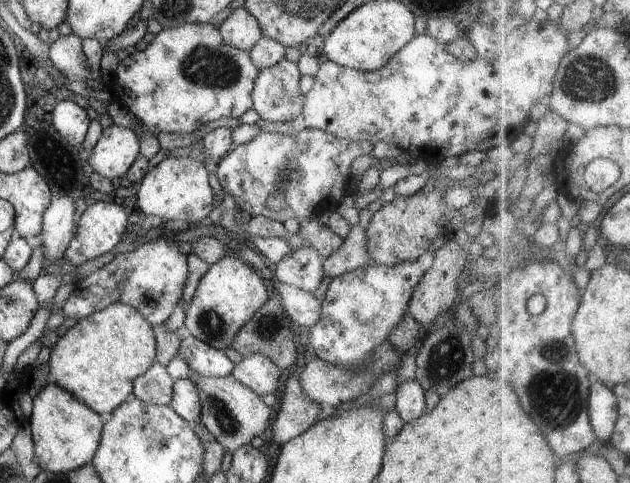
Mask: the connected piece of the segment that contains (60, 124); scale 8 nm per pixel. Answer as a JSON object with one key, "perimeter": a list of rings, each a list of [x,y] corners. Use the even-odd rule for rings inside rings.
{"perimeter":[[[72,99],[58,101],[52,112],[52,124],[58,135],[73,146],[81,146],[85,140],[90,120],[87,110],[80,108]]]}

